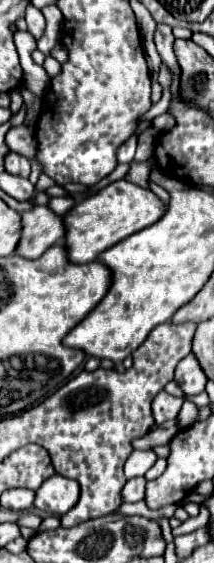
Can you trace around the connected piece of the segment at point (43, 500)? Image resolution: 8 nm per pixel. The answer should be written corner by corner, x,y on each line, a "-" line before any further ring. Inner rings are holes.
53,475
49,477
49,481
45,481
45,485
41,485
41,489
37,489
35,507
45,513
61,517
77,505
79,493
81,489
77,481
61,475

